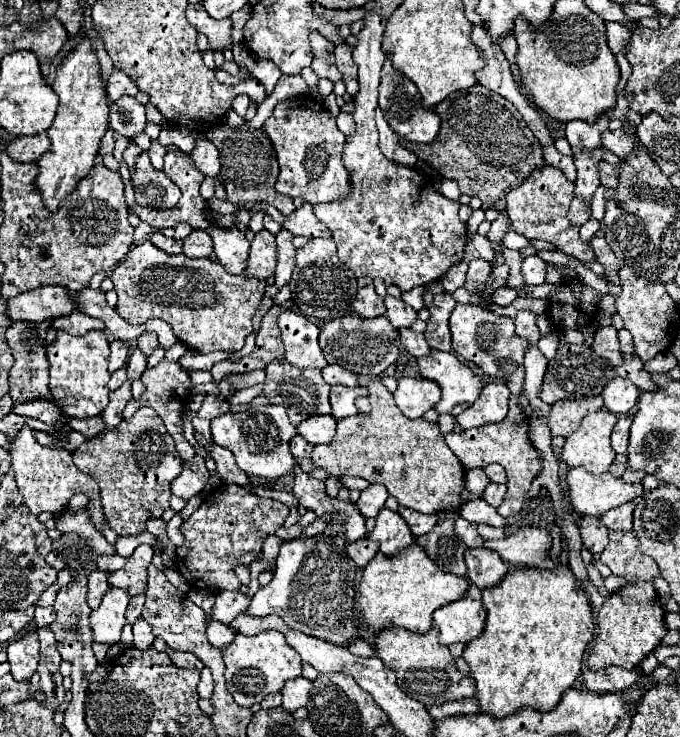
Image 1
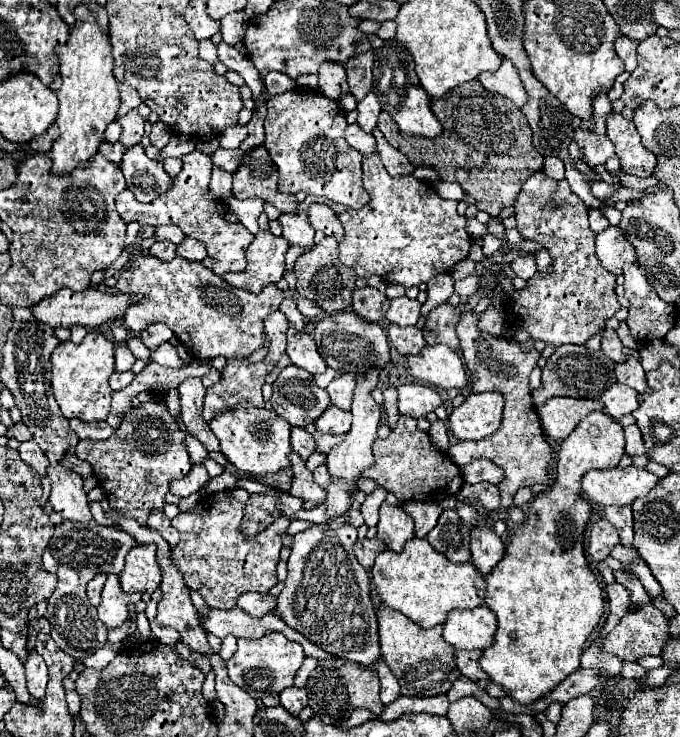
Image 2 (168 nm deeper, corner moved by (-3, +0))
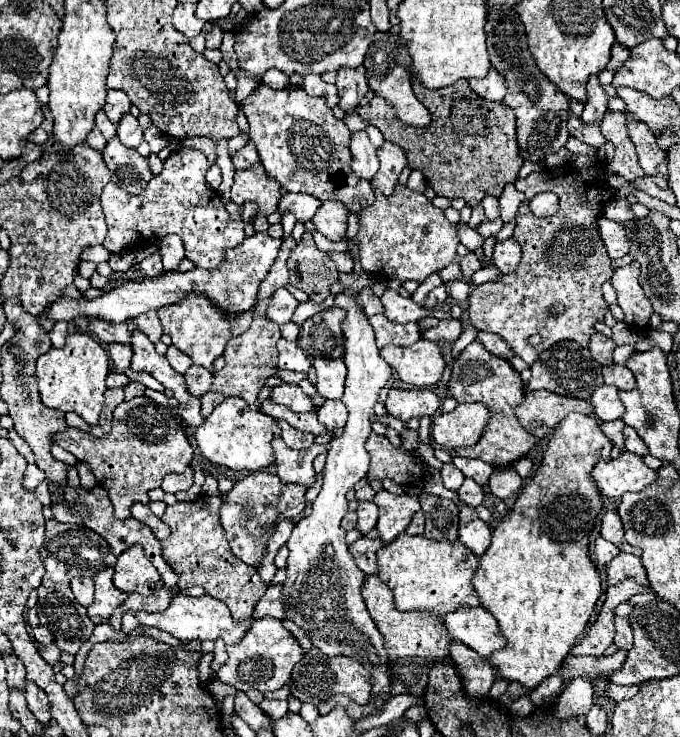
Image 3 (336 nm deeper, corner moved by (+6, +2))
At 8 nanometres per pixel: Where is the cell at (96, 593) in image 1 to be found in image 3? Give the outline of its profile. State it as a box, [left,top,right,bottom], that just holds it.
[70,577,94,607]

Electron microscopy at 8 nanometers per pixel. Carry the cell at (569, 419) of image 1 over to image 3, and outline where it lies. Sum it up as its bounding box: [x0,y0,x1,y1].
[514,391,592,439]

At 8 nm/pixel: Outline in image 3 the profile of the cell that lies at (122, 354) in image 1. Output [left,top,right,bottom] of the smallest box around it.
[108,343,132,371]

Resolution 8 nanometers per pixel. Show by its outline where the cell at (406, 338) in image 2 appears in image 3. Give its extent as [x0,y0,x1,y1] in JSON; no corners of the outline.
[370,315,420,349]

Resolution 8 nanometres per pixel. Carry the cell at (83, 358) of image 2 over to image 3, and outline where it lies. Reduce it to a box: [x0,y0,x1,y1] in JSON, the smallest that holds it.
[36,333,110,425]

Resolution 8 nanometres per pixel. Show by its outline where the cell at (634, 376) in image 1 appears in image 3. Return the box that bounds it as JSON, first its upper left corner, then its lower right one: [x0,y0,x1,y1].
[602,363,636,389]

